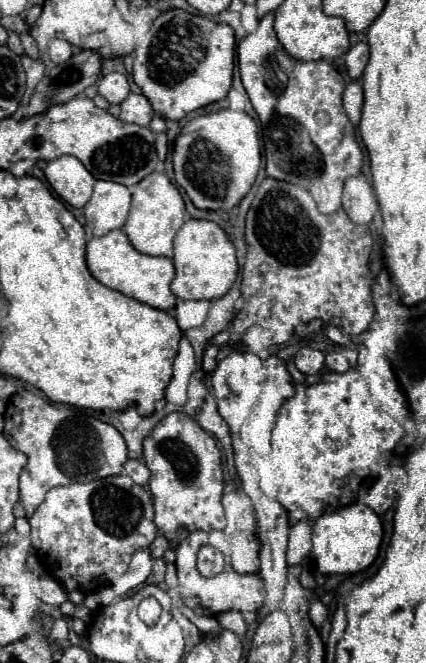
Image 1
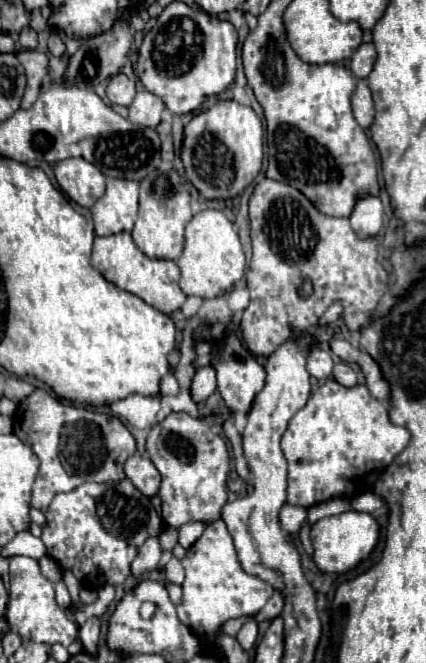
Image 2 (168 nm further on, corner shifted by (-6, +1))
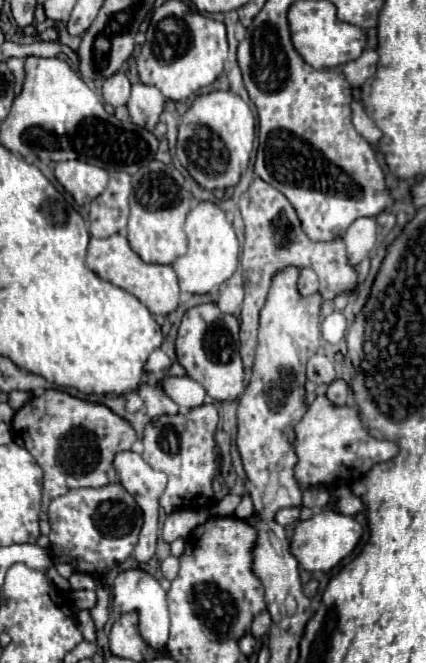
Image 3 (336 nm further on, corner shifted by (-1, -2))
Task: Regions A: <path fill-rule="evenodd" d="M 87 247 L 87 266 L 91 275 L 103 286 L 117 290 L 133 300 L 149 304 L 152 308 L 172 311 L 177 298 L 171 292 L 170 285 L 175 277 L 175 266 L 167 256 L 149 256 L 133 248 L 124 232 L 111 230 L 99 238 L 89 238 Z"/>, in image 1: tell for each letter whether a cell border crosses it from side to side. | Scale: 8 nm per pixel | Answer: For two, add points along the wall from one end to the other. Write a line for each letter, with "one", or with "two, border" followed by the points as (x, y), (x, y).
A: one

